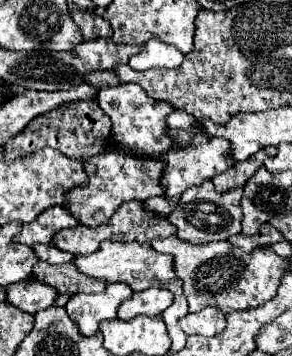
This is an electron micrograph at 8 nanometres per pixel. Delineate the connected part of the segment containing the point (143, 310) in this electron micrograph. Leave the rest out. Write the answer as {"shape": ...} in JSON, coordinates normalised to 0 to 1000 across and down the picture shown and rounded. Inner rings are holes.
{"shape":[[[503,812],[483,823],[455,823],[449,840],[435,840],[414,862],[401,890],[408,896],[455,896],[469,885],[503,885],[503,890],[538,890],[551,885],[579,857],[592,851],[586,817],[565,812]]]}

